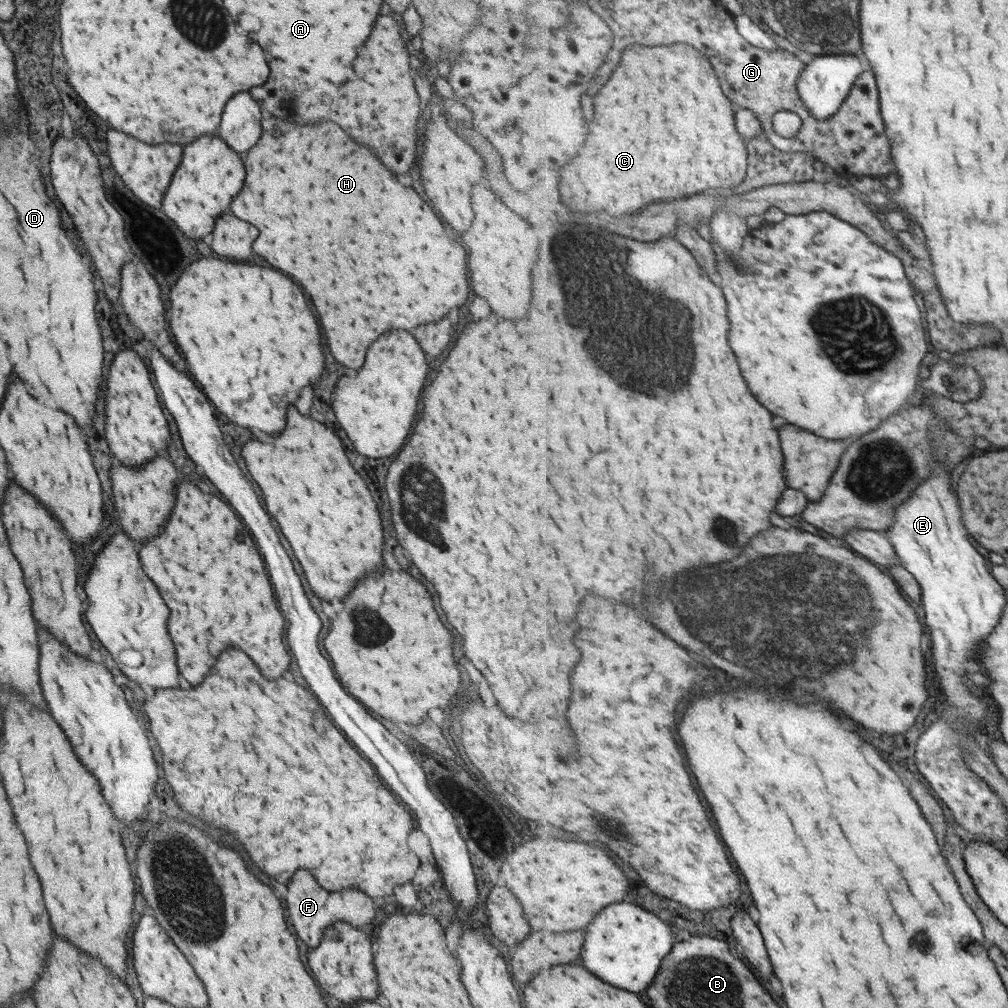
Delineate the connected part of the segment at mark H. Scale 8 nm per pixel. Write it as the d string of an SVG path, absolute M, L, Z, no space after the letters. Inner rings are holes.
M273 116L263 118L261 120L259 142L255 146L251 146L251 150L247 150L243 164L245 164L245 182L241 186L241 192L237 192L237 196L229 204L231 214L237 216L239 220L245 220L245 222L253 224L259 230L257 238L251 244L253 252L259 254L273 268L279 268L285 274L289 274L311 296L311 302L313 302L313 308L317 312L319 326L321 326L321 332L323 332L323 342L327 344L331 356L339 364L357 370L363 364L365 348L381 332L391 330L391 328L409 330L409 328L415 328L419 324L435 322L441 316L445 316L445 312L449 308L459 306L459 304L465 302L467 292L469 292L469 288L467 288L467 268L465 268L465 250L445 234L439 218L433 214L433 210L411 188L397 184L397 180L391 176L391 172L387 172L379 164L379 160L363 144L355 144L353 140L349 140L349 136L345 136L343 130L339 126L335 126L333 122L293 124L293 122L285 122L281 118L273 118ZM333 264L337 264L339 270L341 270L337 280L333 278Z

